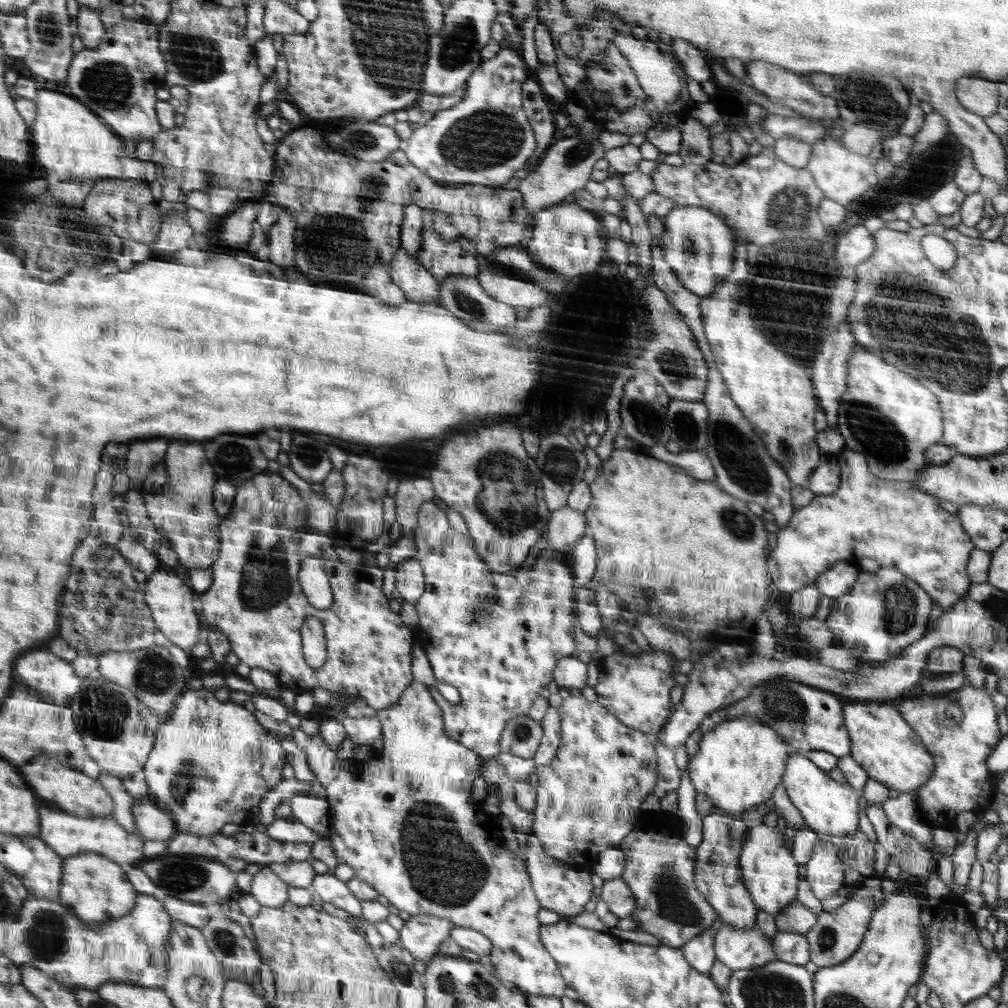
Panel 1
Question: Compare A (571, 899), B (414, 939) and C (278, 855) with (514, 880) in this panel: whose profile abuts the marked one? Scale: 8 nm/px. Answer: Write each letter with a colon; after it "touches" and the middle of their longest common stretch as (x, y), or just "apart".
A: touches (529, 877)
B: touches (433, 915)
C: touches (286, 842)

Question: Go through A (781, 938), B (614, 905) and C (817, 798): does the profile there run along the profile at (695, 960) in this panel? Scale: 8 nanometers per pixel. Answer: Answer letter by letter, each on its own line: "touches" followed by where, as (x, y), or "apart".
A: apart
B: apart
C: apart

